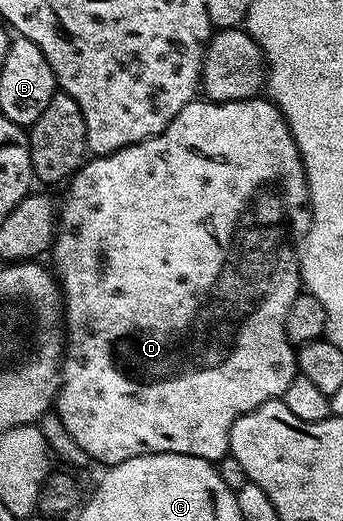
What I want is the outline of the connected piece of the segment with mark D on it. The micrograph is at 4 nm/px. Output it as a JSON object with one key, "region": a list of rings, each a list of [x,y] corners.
{"region":[[[258,96],[248,98],[242,102],[211,102],[208,100],[194,100],[167,124],[167,128],[162,134],[156,134],[153,138],[148,138],[142,142],[131,144],[122,150],[116,150],[114,154],[103,154],[93,156],[82,165],[81,169],[68,179],[67,187],[69,191],[65,194],[65,203],[60,203],[59,217],[55,222],[55,237],[51,245],[51,270],[55,275],[60,287],[63,299],[63,330],[67,337],[63,342],[63,357],[61,360],[61,385],[57,388],[55,399],[55,414],[61,417],[61,426],[69,433],[69,438],[86,454],[89,458],[94,458],[97,462],[102,462],[102,467],[108,468],[118,466],[123,460],[131,460],[135,456],[144,454],[186,454],[187,456],[199,456],[203,460],[217,464],[221,459],[229,454],[229,433],[231,424],[239,420],[247,412],[259,408],[264,402],[284,399],[287,392],[287,384],[299,373],[297,368],[297,350],[294,343],[289,341],[287,332],[287,312],[291,304],[296,300],[299,291],[302,289],[301,270],[299,269],[299,243],[309,233],[313,212],[309,208],[309,185],[305,175],[305,165],[301,159],[299,148],[291,136],[285,117],[281,115],[281,109],[270,102],[268,97]]]}

